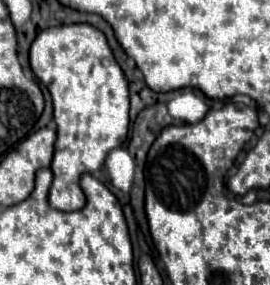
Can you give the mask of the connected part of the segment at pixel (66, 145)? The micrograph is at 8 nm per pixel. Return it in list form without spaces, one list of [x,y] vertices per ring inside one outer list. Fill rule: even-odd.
[[[69,24],[49,28],[37,34],[29,50],[33,74],[49,88],[53,98],[53,120],[57,124],[57,142],[53,156],[53,184],[49,190],[49,204],[57,210],[81,210],[85,206],[85,194],[79,186],[79,178],[85,172],[97,172],[107,154],[127,140],[129,132],[129,82],[113,58],[107,38],[91,24]]]

